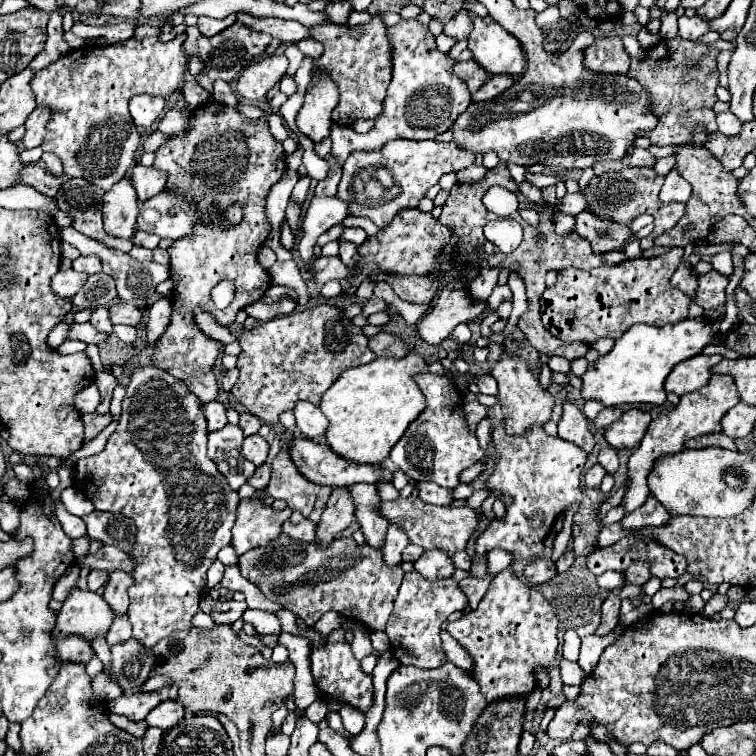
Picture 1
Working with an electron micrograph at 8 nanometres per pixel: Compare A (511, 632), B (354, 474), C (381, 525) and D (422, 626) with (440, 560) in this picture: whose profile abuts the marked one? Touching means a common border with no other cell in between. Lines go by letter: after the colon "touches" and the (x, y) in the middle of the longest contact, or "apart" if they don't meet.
A: apart
B: apart
C: apart
D: touches (429, 579)

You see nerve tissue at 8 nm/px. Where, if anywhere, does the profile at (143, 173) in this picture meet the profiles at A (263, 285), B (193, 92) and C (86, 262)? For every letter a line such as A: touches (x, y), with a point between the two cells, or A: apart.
A: touches (164, 171)
B: apart
C: apart

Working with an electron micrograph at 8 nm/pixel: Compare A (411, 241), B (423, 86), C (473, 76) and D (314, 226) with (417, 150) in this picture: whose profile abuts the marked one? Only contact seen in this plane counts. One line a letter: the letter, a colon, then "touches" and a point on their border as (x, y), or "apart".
A: touches (397, 214)
B: touches (385, 143)
C: apart
D: touches (344, 200)

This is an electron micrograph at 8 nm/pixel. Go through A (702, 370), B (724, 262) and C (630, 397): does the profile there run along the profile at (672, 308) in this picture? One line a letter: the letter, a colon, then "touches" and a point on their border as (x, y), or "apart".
A: apart
B: apart
C: touches (650, 325)

